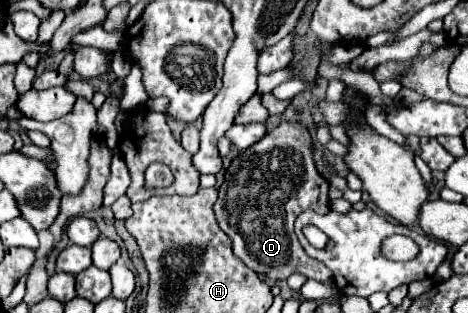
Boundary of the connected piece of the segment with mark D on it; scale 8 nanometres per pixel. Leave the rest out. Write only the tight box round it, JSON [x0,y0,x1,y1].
[214,122,332,282]

